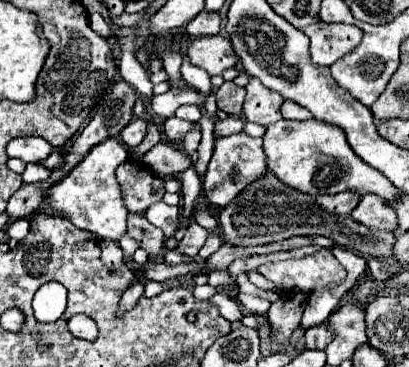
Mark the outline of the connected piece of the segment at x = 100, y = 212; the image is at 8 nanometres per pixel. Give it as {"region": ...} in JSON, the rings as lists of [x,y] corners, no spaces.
{"region":[[[107,138],[105,142],[97,144],[85,160],[69,172],[61,182],[51,186],[47,190],[47,202],[51,208],[55,208],[61,216],[69,218],[77,228],[89,230],[101,238],[117,242],[119,236],[125,234],[125,218],[127,208],[121,196],[119,182],[115,178],[115,170],[121,162],[127,160],[127,150],[123,150],[123,144],[117,138]]]}

